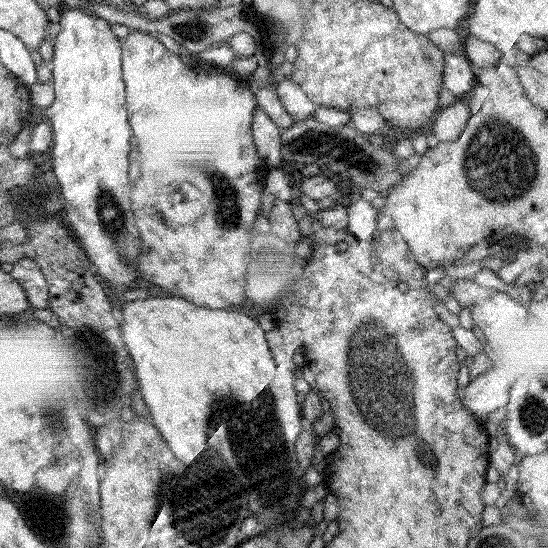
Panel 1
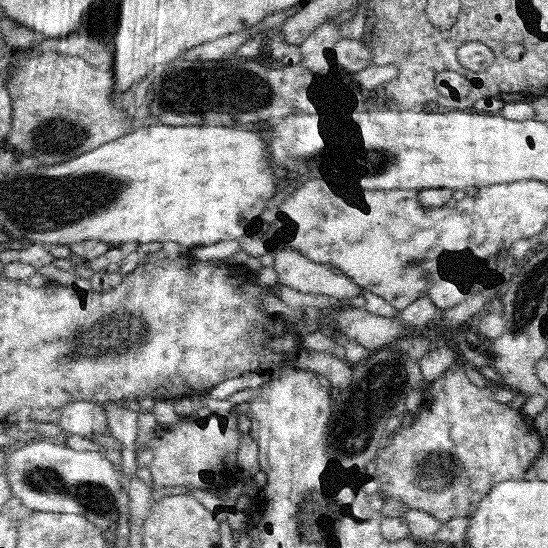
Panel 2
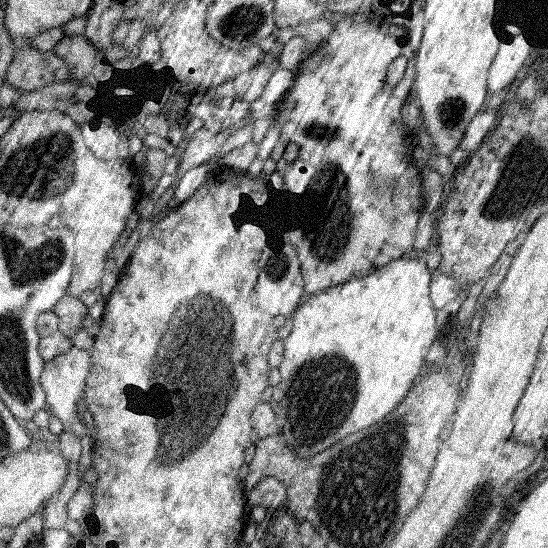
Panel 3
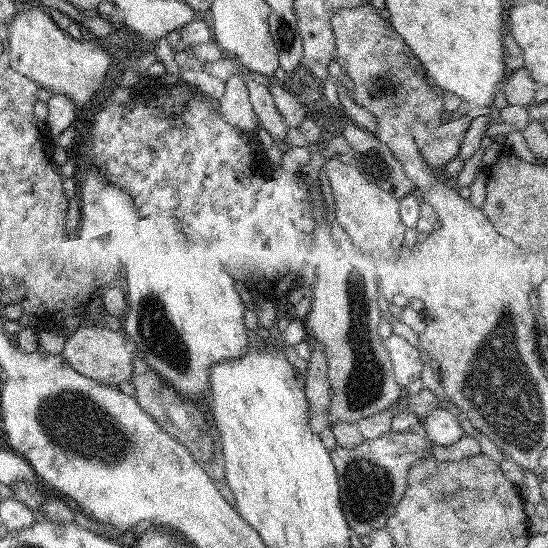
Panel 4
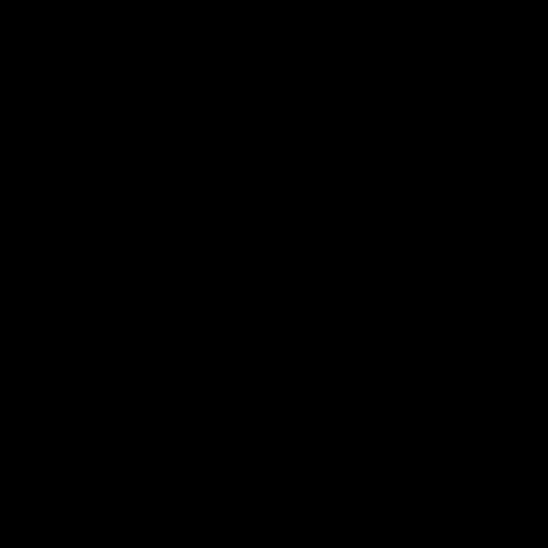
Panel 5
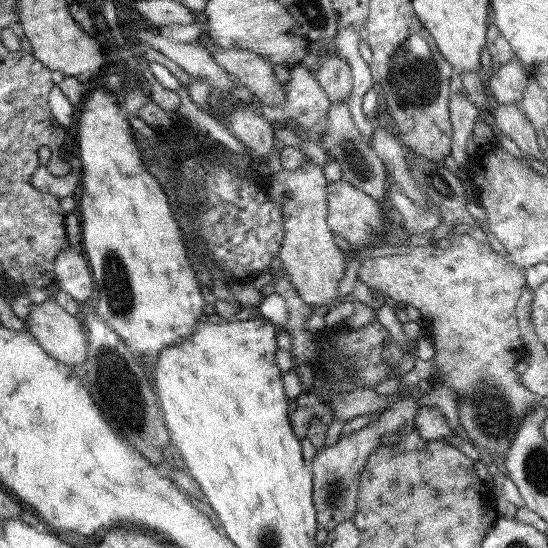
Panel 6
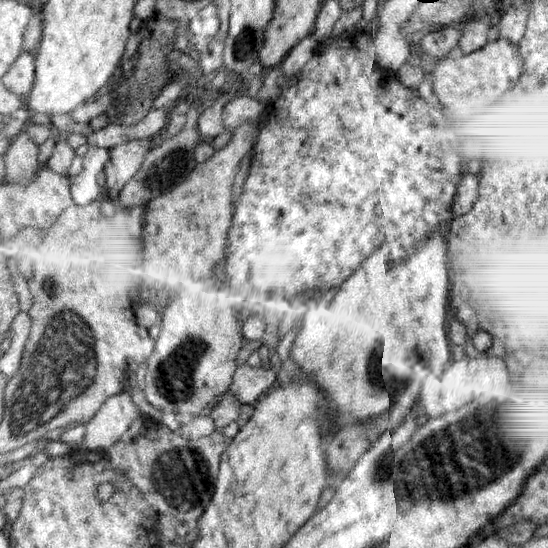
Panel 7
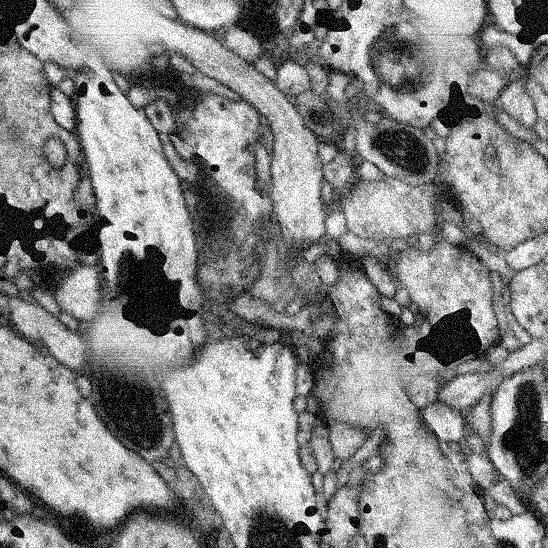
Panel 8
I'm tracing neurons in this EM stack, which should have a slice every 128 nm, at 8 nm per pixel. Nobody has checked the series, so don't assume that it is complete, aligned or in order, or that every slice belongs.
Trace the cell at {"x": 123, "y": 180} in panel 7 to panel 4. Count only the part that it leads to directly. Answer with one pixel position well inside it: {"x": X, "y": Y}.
{"x": 389, "y": 87}

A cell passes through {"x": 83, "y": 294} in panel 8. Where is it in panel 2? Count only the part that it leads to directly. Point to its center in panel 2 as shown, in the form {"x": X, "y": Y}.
{"x": 316, "y": 54}

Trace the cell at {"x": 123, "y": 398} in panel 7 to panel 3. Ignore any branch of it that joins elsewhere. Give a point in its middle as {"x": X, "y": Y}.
{"x": 63, "y": 378}

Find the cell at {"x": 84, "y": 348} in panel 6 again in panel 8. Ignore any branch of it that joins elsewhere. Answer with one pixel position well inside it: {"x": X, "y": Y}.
{"x": 70, "y": 349}

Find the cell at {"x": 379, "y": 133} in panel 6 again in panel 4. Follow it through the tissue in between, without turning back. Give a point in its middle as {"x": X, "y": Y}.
{"x": 473, "y": 282}

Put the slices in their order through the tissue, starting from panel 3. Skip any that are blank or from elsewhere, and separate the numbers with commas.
3, 1, 2, 8, 6, 4, 7

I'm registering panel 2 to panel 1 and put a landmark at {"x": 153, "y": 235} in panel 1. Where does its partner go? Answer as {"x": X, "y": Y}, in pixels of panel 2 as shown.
{"x": 373, "y": 193}

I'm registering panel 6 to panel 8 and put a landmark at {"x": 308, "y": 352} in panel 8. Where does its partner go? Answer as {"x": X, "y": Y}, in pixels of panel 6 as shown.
{"x": 292, "y": 324}

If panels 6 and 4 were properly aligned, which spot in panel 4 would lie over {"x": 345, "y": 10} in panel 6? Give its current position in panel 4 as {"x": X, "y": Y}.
{"x": 304, "y": 19}

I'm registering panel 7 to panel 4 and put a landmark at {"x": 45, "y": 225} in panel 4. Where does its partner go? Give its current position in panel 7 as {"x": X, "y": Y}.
{"x": 488, "y": 227}

